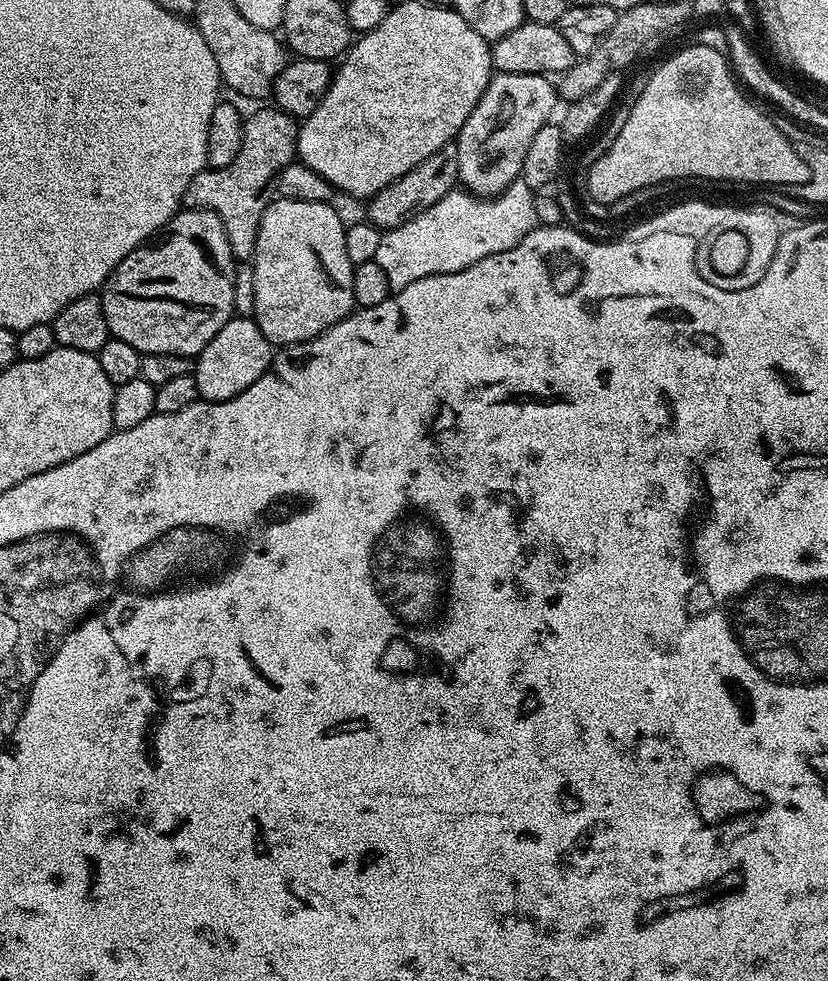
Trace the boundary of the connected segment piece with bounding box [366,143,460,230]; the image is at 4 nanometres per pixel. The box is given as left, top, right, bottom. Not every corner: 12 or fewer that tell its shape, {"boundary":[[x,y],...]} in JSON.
{"boundary":[[455,143],[367,201],[367,223],[397,228],[457,187]]}

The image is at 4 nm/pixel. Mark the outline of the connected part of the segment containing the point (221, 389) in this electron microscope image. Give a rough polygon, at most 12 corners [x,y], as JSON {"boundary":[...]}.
{"boundary":[[236,316],[194,360],[200,400],[229,400],[269,371],[274,346]]}

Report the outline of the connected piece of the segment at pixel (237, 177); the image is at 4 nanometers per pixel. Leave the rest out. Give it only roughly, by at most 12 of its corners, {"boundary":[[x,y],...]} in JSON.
{"boundary":[[297,117],[244,121],[230,166],[190,178],[184,208],[222,222],[233,257],[256,254],[276,176],[297,159]]}

